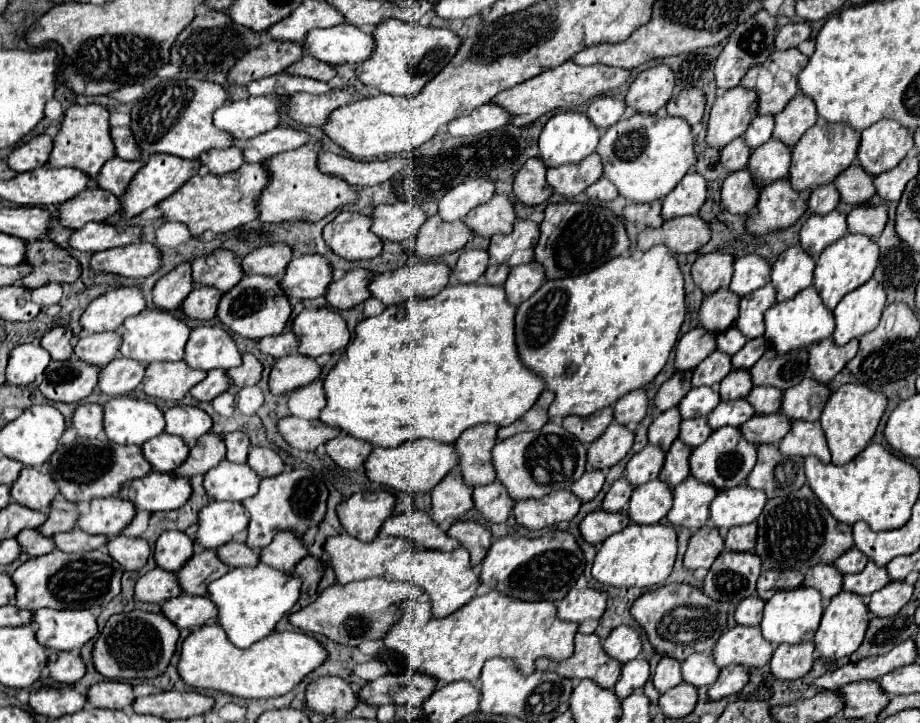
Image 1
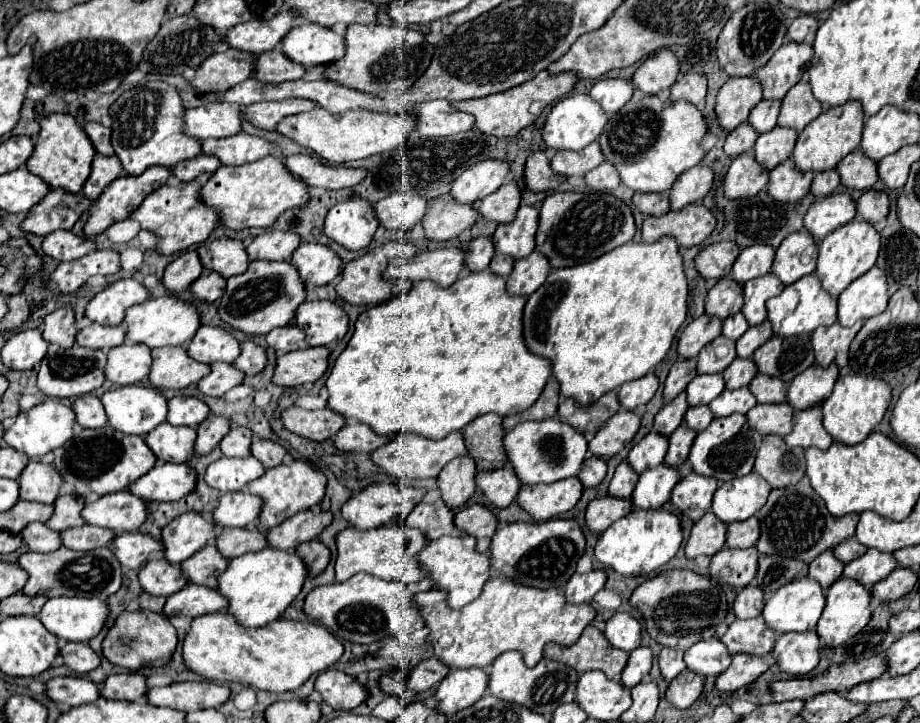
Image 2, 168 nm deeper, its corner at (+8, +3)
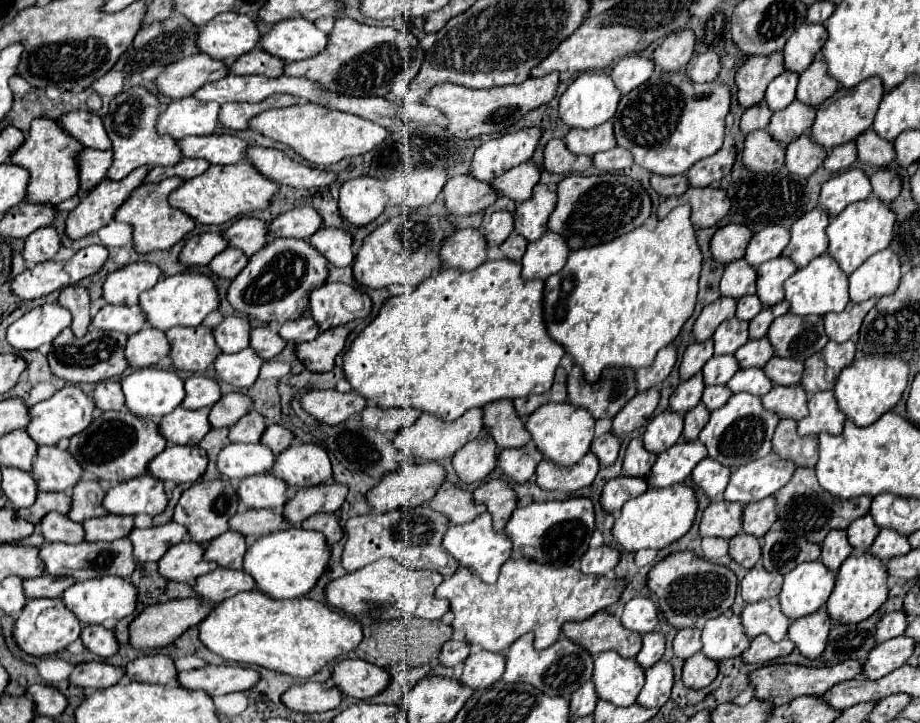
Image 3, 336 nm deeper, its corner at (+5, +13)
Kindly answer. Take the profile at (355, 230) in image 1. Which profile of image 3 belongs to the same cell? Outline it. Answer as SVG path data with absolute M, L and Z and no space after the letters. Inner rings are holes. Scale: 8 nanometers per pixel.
M355 177L343 183L339 195L341 217L355 227L365 227L375 221L385 209L383 183L373 177Z

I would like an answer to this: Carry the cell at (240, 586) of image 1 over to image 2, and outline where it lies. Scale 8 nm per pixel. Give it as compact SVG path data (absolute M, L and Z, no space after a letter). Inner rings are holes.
M266 547L256 553L244 553L230 561L228 569L218 579L218 589L228 597L228 613L232 613L242 625L262 627L278 619L288 605L298 597L308 577L306 563L296 555L294 549L282 551Z

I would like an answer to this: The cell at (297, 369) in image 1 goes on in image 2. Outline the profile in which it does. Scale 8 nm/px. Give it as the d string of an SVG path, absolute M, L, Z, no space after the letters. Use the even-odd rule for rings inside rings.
M308 347L278 357L274 383L282 387L300 387L316 383L328 369L328 347Z

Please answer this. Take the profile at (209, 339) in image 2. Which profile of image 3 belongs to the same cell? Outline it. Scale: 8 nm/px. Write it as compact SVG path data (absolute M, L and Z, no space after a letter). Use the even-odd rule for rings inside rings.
M225 317L211 329L215 343L223 353L237 353L249 347L249 321L243 317Z

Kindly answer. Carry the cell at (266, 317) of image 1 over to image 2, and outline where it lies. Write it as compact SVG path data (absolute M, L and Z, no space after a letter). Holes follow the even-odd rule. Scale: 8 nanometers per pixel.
M252 261L242 275L228 279L218 311L222 321L234 329L240 329L248 335L268 335L270 329L290 325L304 299L306 287L290 261Z

